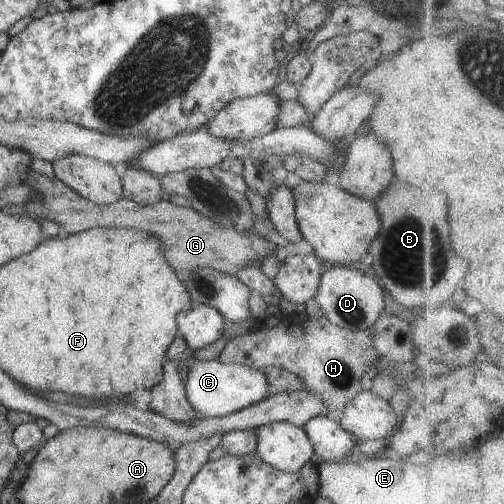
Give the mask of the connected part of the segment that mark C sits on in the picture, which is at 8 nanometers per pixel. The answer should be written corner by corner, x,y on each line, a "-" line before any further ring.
196,360
189,370
185,382
185,391
190,404
202,417
223,417
256,404
269,396
269,382
259,369
236,363
222,364
217,360

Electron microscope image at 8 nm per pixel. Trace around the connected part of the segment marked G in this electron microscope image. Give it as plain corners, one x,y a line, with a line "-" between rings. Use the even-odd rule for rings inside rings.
32,169
24,175
24,181
36,190
36,196
23,206
27,214
54,220
64,228
65,234
75,234
98,226
137,229
156,234
162,242
166,260
174,270
188,273
198,268
212,268
216,272
236,277
238,270
254,262
260,262
262,266
269,256
278,252
279,246
270,243
257,232
241,234
240,230
236,230
231,225
214,230
212,222
206,222
208,218
190,206
180,207
164,200
141,206
128,198
119,199
110,205
100,205
82,197
59,179
36,174
-
218,232
220,232
220,238
218,238

